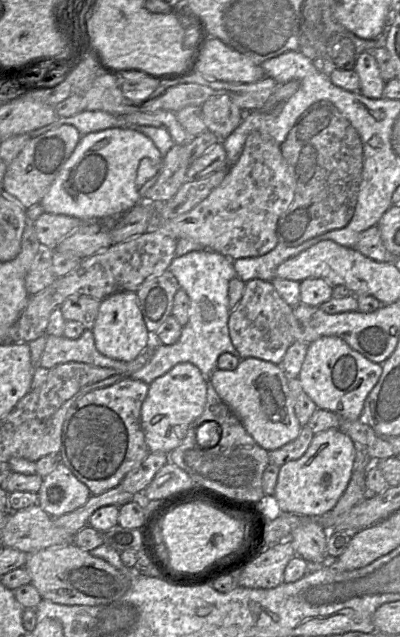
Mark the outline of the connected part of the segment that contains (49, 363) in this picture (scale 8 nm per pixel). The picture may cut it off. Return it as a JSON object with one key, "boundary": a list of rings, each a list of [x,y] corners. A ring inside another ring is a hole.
{"boundary":[[[85,329],[77,339],[48,335],[39,366],[50,370],[68,362],[81,362],[117,371],[125,371],[128,363],[101,354],[95,346],[92,330]]]}

